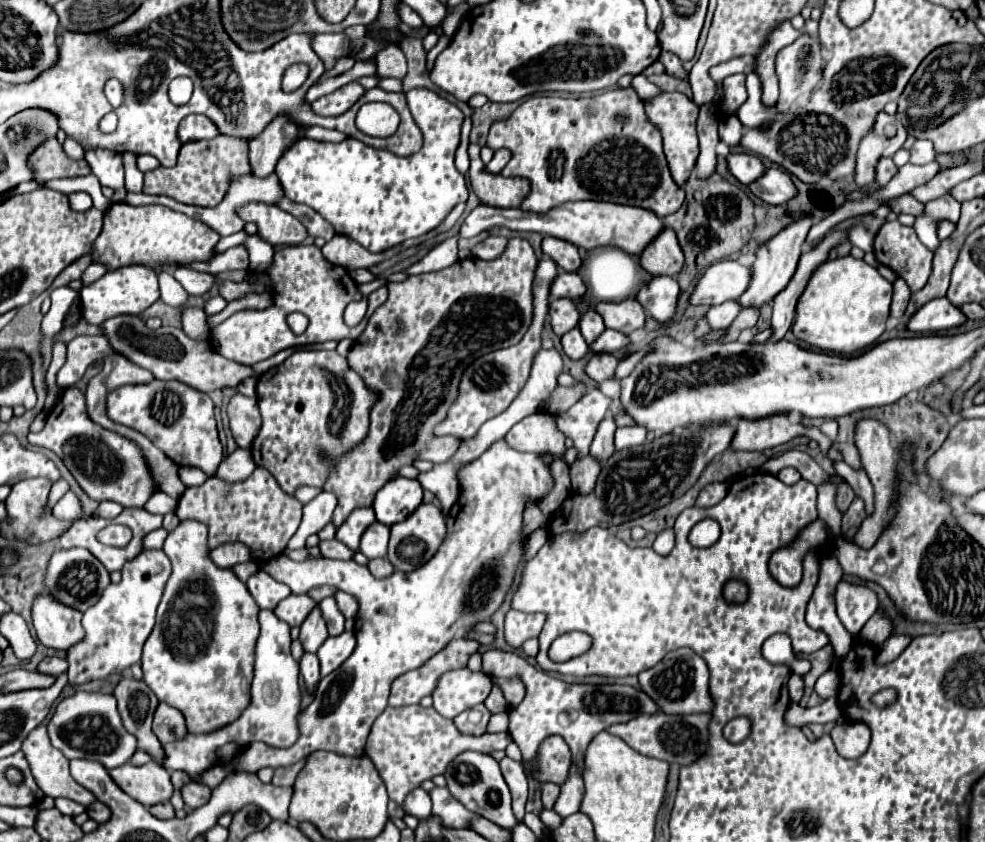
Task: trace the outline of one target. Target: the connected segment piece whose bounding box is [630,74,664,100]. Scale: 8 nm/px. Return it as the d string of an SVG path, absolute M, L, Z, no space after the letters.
M638 74L638 76L632 80L632 84L630 84L630 86L632 86L632 88L638 92L638 96L640 96L642 100L650 100L650 96L664 94L664 90L662 90L662 88L658 88L656 84L648 82L644 74Z

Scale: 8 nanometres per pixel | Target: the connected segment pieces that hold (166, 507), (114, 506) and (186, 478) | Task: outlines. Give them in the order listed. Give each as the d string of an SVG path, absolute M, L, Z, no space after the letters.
M156 492L156 496L152 496L148 502L146 502L146 506L144 506L148 512L152 512L152 514L168 514L168 512L174 512L176 510L176 500L174 498L170 498L170 496L166 496L164 492Z
M100 502L98 508L94 510L94 518L116 518L122 512L122 506L118 502Z
M180 468L178 470L178 474L180 474L180 480L186 484L186 486L198 486L198 484L202 484L208 476L202 472L202 470L198 470L198 468Z

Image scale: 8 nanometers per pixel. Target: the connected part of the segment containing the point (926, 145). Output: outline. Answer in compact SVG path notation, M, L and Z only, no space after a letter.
M916 140L910 152L912 152L910 156L912 164L928 164L938 158L938 152L934 152L934 144L930 144L930 140Z

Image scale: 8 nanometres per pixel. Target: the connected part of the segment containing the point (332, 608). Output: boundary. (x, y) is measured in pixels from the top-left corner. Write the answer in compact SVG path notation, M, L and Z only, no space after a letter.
M320 602L320 610L322 610L322 616L326 620L326 626L328 626L328 634L330 636L338 636L342 634L344 630L344 616L342 612L338 610L336 602Z

